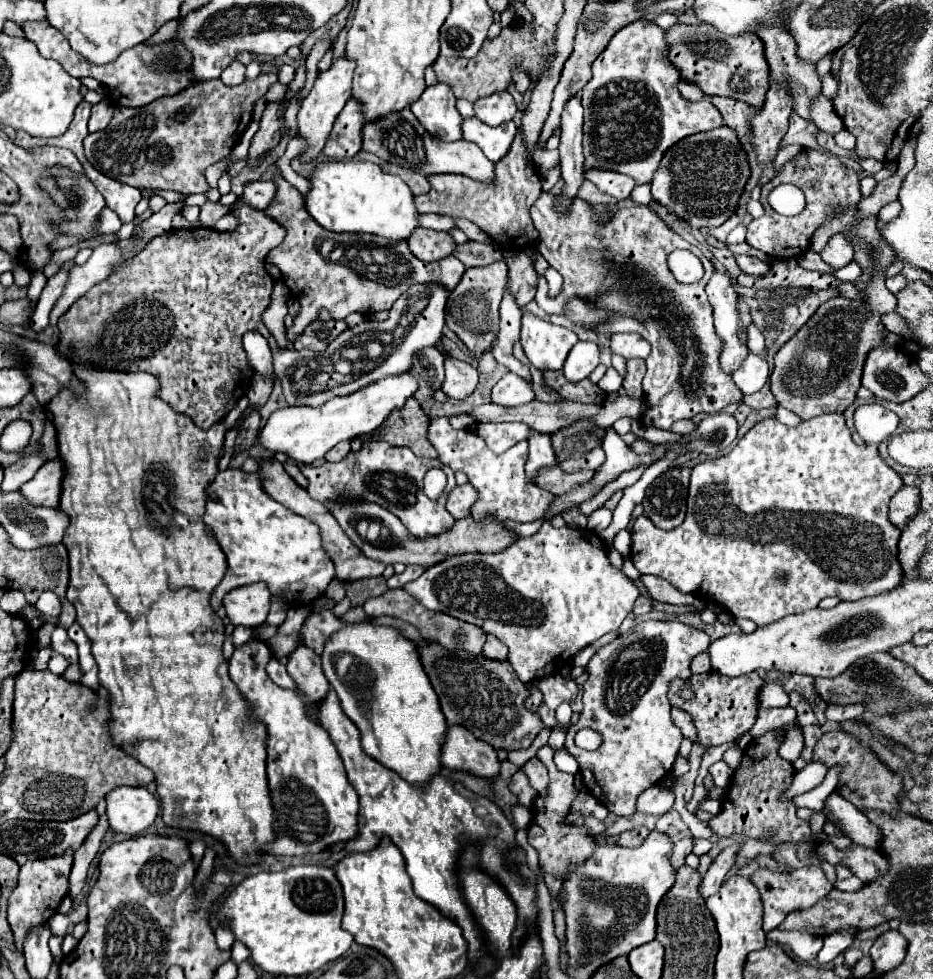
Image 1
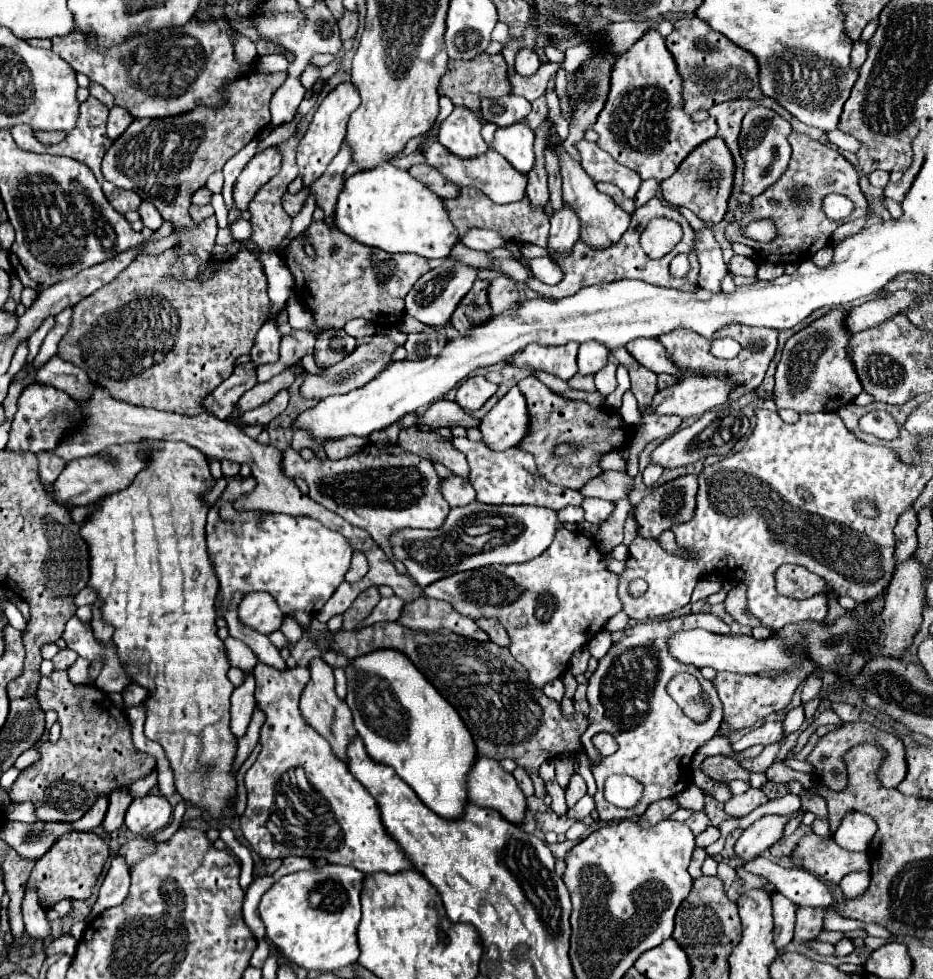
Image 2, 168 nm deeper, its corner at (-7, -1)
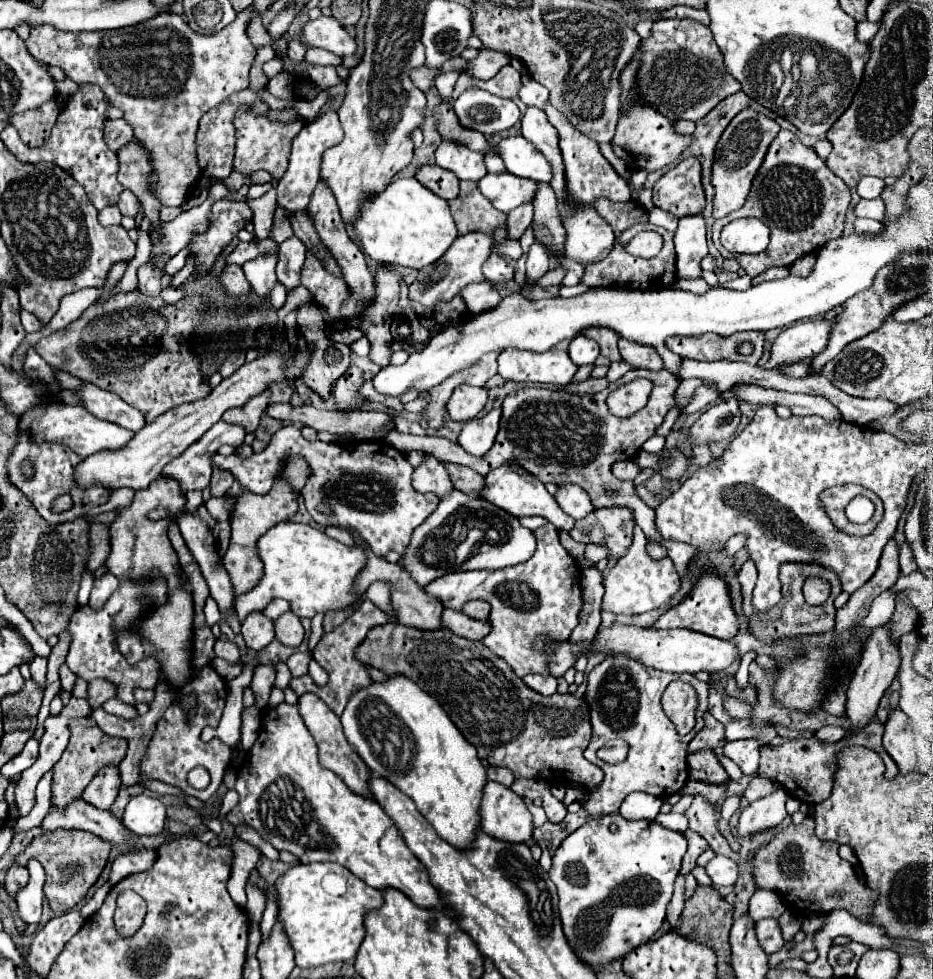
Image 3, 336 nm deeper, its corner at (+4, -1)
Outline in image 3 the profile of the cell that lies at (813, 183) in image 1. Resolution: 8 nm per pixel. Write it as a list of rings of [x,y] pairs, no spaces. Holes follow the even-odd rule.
[[[780,131],[774,143],[770,145],[770,151],[766,153],[764,163],[758,169],[758,175],[754,177],[746,205],[714,221],[712,241],[720,251],[720,255],[724,259],[730,259],[732,253],[722,249],[720,245],[720,239],[718,239],[720,229],[726,225],[726,221],[732,221],[732,219],[760,217],[772,231],[768,249],[758,255],[736,255],[738,263],[746,269],[746,273],[750,277],[756,277],[758,273],[774,265],[790,267],[796,259],[818,251],[822,243],[828,243],[830,239],[836,239],[838,235],[842,235],[848,207],[850,207],[850,189],[842,183],[842,179],[834,175],[828,169],[828,165],[816,155],[816,151],[812,147],[806,147],[794,133]]]

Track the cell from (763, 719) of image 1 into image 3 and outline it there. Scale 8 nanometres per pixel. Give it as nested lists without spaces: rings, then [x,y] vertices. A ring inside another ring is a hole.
[[[738,739],[738,741],[726,741],[724,755],[730,757],[744,775],[752,775],[758,771],[758,757],[760,757],[760,741],[758,739]]]

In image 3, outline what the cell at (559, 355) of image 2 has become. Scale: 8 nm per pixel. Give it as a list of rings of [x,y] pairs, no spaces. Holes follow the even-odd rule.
[[[510,349],[498,355],[498,373],[512,381],[566,385],[572,381],[576,369],[566,349],[550,349],[546,353]]]

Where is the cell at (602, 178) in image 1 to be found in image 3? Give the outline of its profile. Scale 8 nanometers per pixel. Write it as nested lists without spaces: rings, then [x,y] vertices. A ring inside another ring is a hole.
[[[546,105],[546,115],[548,121],[558,129],[560,135],[560,151],[564,159],[564,169],[566,169],[566,181],[568,181],[568,193],[572,201],[576,203],[594,203],[596,197],[608,197],[612,201],[628,201],[630,199],[630,187],[628,181],[616,173],[616,169],[604,159],[604,155],[598,149],[598,143],[592,139],[586,139],[578,129],[572,127],[572,123],[560,113],[554,111],[554,107]]]

